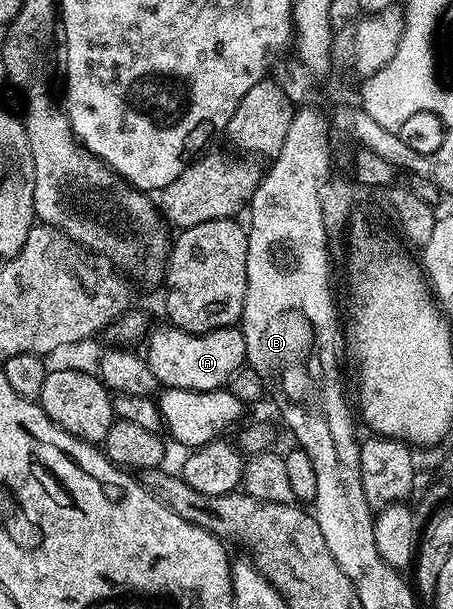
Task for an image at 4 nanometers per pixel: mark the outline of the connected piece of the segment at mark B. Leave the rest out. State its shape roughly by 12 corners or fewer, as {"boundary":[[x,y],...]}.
{"boundary":[[293,112],[246,220],[246,365],[310,455],[346,579],[374,547],[336,362],[318,193],[330,121]]}

